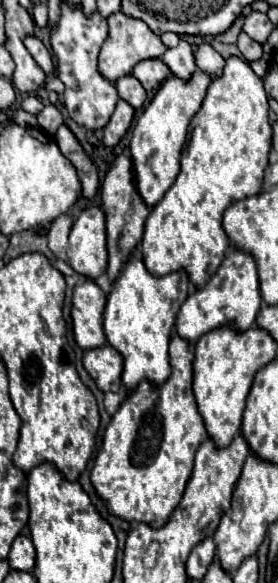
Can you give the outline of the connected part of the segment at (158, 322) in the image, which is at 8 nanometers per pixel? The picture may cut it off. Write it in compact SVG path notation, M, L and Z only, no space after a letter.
M133 258L127 262L127 266L123 268L121 276L115 280L113 290L107 298L107 306L105 306L105 336L109 340L109 344L123 356L123 386L129 392L133 392L133 388L137 388L137 384L141 380L149 380L149 384L163 384L169 378L171 366L169 366L169 336L173 332L175 326L175 316L181 308L181 304L185 302L185 296L189 294L189 278L185 270L179 272L171 272L167 276L161 278L153 278L147 270L141 258Z

